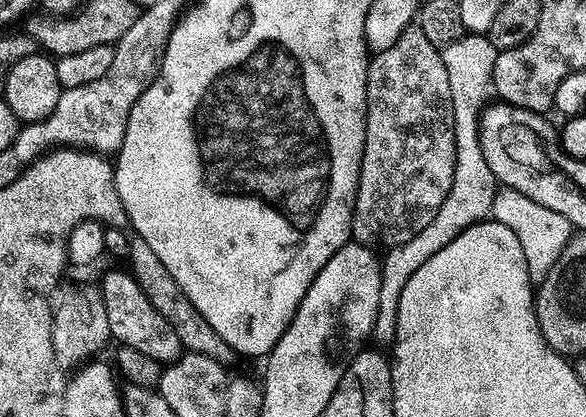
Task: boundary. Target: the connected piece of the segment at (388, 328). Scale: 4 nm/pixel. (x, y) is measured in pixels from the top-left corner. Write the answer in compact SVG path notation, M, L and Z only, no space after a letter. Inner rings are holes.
M465 33L453 45L442 48L443 60L445 61L445 73L449 73L449 93L453 97L453 121L455 122L455 168L453 169L453 185L449 185L449 193L445 193L445 201L437 208L437 217L417 233L417 237L409 237L401 245L390 248L381 259L381 293L377 297L377 317L371 330L374 342L394 344L397 333L397 313L399 312L399 302L401 292L405 290L405 285L409 282L409 277L433 257L433 253L441 253L449 241L453 241L465 229L469 229L475 223L482 223L490 216L493 209L493 201L497 190L497 180L495 174L489 169L489 161L485 161L485 153L481 149L479 140L479 120L488 106L493 95L491 82L493 81L493 65L497 61L499 52L495 46L487 39L483 33Z

